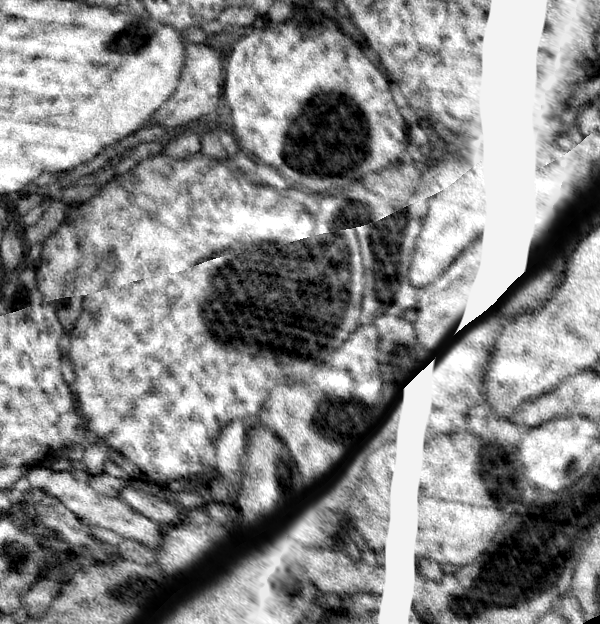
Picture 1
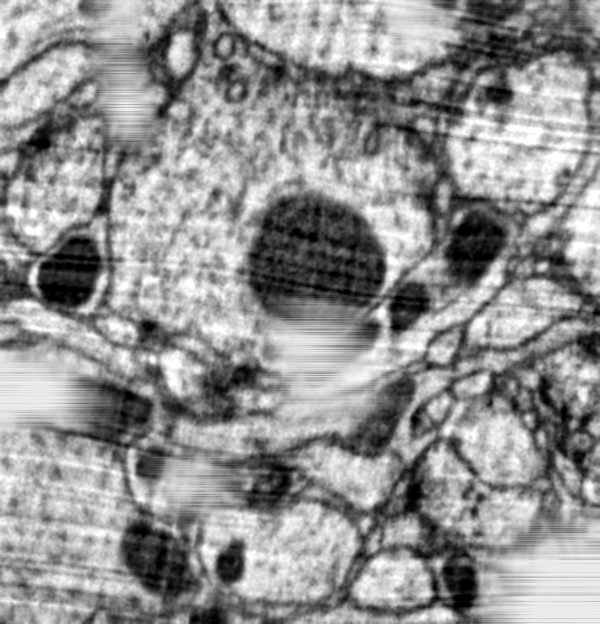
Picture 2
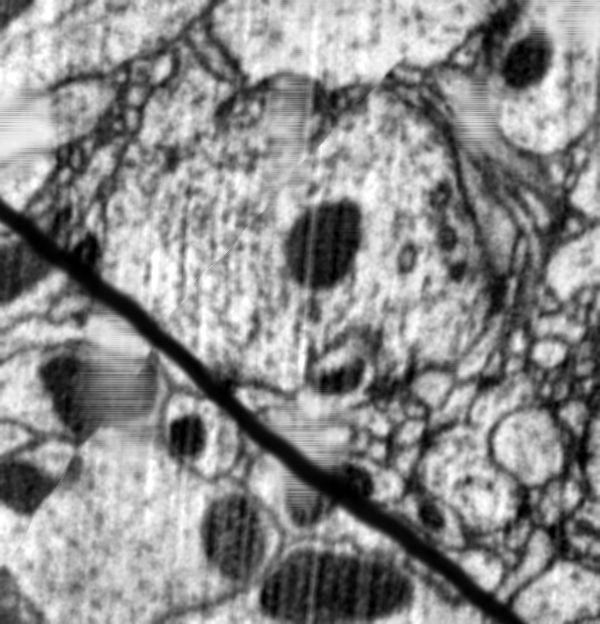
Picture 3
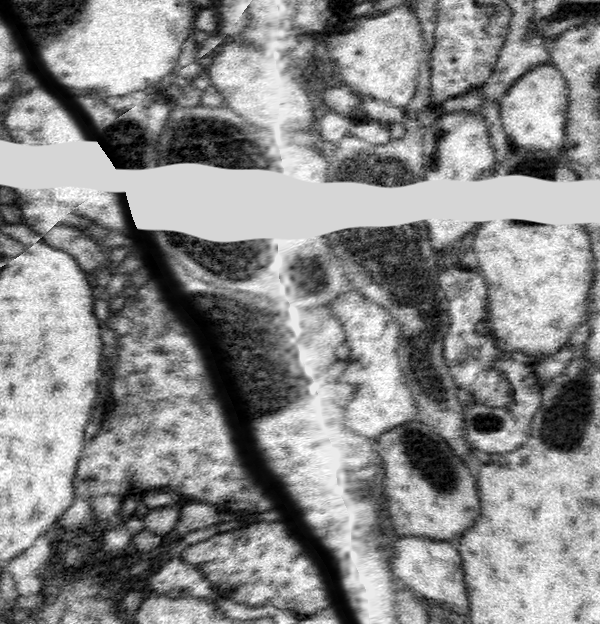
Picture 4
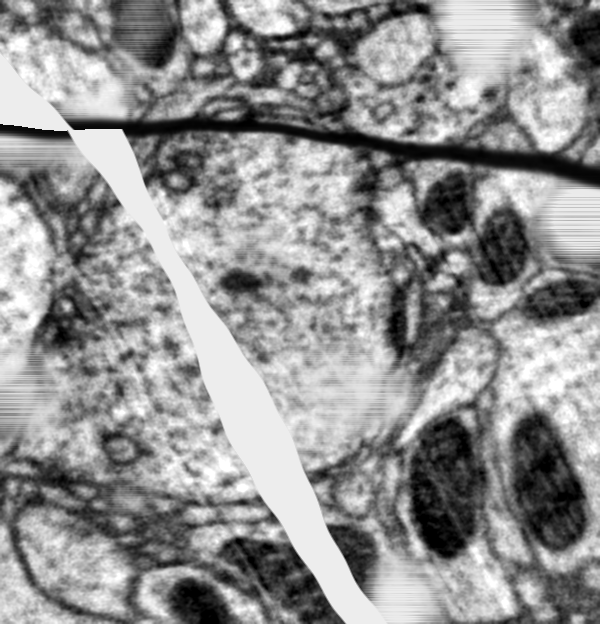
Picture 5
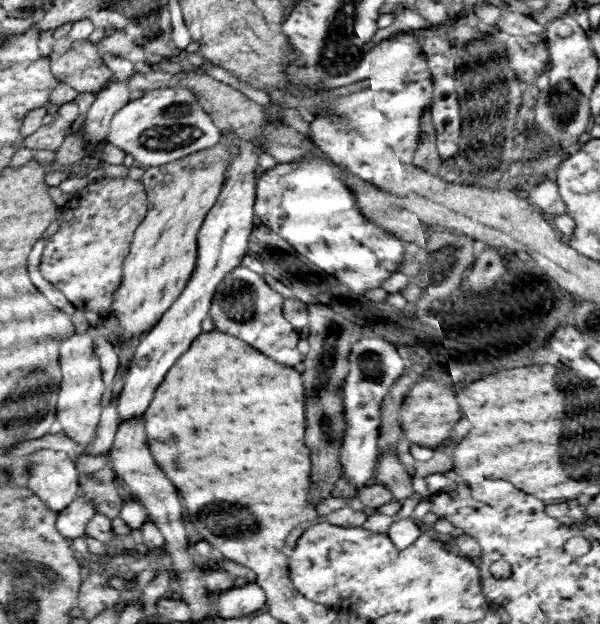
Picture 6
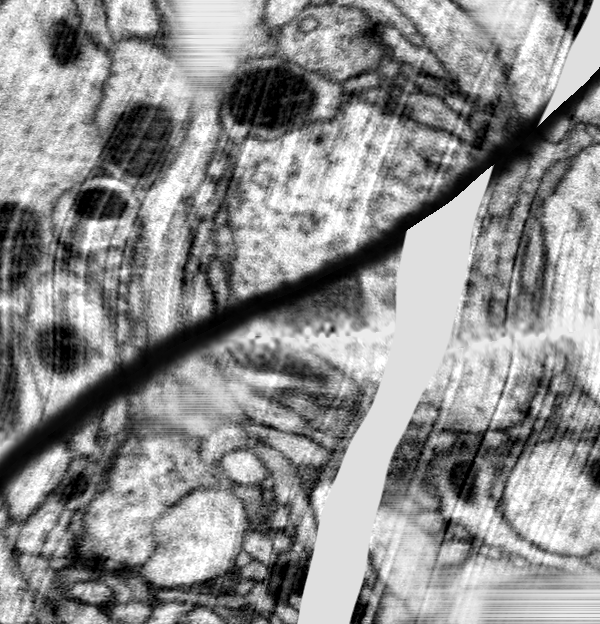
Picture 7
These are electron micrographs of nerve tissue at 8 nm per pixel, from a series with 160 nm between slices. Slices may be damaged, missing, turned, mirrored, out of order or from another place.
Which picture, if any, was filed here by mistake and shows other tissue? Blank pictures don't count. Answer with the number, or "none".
6

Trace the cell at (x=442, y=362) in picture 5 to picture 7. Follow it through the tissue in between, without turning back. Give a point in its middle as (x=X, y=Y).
(x=102, y=211)

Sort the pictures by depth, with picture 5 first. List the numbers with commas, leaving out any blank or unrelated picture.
5, 3, 7, 2, 4, 1

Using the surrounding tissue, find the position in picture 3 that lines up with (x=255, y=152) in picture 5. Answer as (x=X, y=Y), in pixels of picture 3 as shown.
(x=452, y=285)

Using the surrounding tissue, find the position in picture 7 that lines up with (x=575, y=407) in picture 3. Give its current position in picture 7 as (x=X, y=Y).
(x=251, y=594)

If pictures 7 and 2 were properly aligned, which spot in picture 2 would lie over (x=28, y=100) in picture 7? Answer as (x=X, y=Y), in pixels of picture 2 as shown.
(x=27, y=496)

